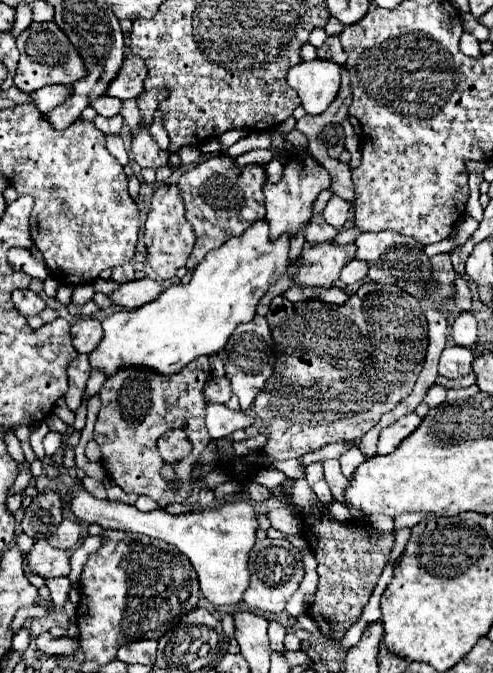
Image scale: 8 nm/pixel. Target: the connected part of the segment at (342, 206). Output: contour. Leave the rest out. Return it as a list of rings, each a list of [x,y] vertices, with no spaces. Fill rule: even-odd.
[[[332,196],[324,208],[324,220],[334,228],[342,228],[348,220],[348,210],[350,210],[350,206],[346,200]]]

